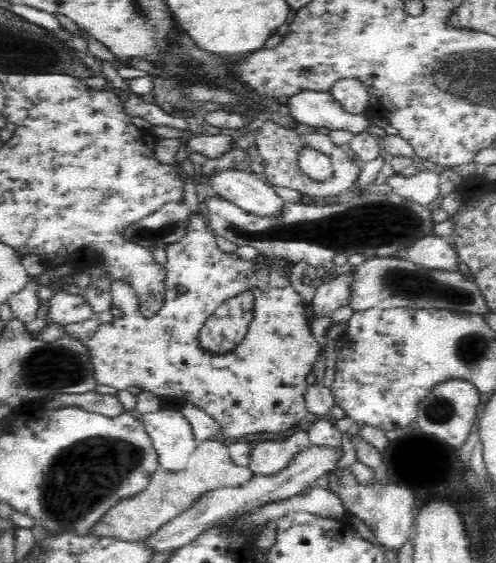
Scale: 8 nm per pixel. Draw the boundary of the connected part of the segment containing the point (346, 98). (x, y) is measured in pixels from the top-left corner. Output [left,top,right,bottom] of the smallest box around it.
[329,79,370,114]

